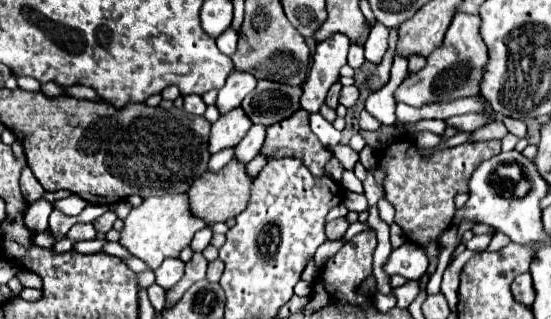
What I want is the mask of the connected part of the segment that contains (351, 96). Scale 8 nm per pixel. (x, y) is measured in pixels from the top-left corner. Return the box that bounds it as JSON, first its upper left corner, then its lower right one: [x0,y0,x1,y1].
[340,86,360,108]

